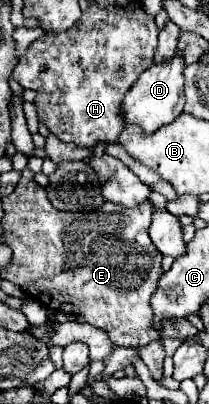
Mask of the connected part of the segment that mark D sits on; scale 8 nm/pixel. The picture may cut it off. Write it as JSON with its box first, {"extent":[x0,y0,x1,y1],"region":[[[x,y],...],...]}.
{"extent":[124,56,184,134],"region":[[[174,56],[170,62],[154,64],[144,74],[140,74],[138,82],[124,96],[124,126],[136,124],[144,134],[156,132],[160,126],[174,122],[182,114],[184,106],[184,62],[180,56]]]}

